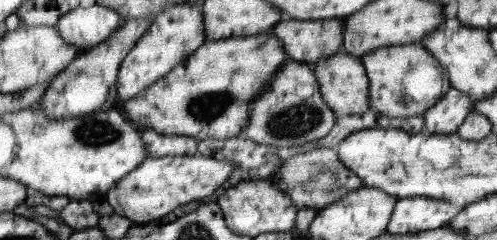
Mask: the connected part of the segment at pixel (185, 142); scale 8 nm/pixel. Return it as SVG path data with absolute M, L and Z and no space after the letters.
M154 130L145 131L145 146L149 157L193 156L197 153L198 140L187 135L162 135Z

